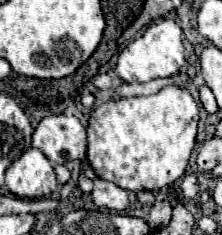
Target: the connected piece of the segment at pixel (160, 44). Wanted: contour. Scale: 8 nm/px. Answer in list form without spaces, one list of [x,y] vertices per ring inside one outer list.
[[[162,19],[160,23],[152,23],[140,37],[136,37],[120,55],[116,65],[116,75],[124,83],[146,83],[158,77],[170,77],[176,75],[184,59],[184,45],[182,45],[182,29],[172,19]]]

